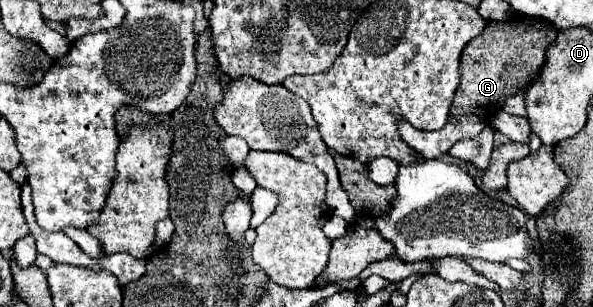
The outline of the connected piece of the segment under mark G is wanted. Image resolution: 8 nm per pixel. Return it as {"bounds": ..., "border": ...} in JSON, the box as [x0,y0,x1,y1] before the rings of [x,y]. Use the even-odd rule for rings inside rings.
{"bounds":[451,16,557,120],"border":[[[517,16],[511,22],[487,22],[481,36],[473,38],[461,54],[461,84],[455,92],[451,104],[451,116],[461,118],[463,114],[475,114],[479,118],[491,120],[505,100],[527,86],[531,74],[535,76],[543,62],[545,50],[555,42],[557,32],[547,26],[545,30],[535,30],[531,22]]]}

